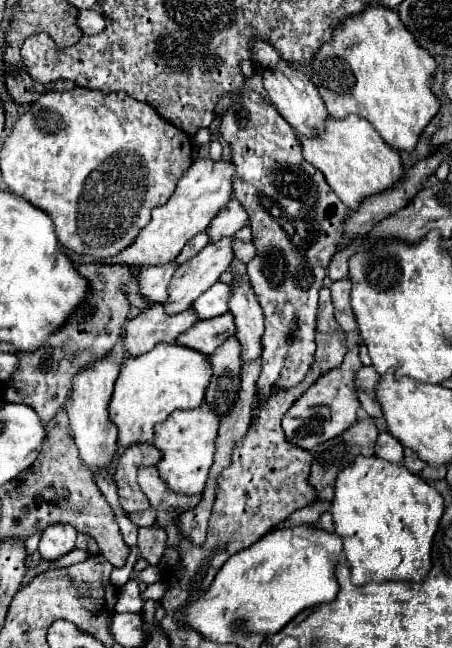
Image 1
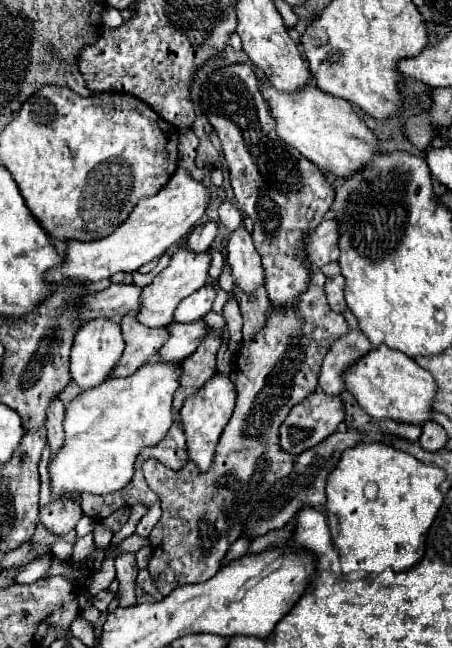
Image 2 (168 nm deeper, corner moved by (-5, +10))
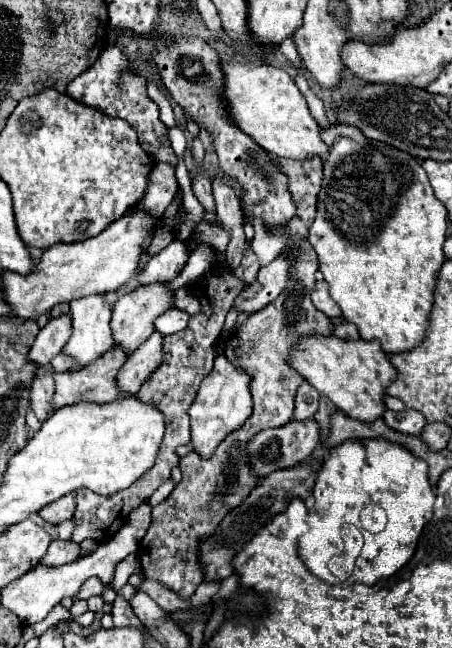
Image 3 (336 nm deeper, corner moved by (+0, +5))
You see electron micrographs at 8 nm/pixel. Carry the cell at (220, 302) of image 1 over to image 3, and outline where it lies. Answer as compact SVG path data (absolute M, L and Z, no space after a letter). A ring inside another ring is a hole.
M165 310L161 316L155 318L153 326L157 332L161 334L177 334L181 332L185 326L187 326L187 320L189 320L189 314L187 312L181 312L181 310Z

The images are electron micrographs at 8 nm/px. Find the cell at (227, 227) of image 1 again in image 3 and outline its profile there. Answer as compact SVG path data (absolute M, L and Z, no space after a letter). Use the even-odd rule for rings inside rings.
M173 240L159 254L151 256L149 264L145 264L139 270L139 284L147 286L147 284L173 282L181 274L187 258L189 258L187 244L181 240Z

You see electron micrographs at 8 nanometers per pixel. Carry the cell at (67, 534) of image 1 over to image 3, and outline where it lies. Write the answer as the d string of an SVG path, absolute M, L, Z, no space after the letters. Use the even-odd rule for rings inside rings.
M71 492L71 494L65 494L63 498L59 498L57 502L51 502L49 506L43 506L39 510L39 516L45 522L59 524L59 522L71 520L73 518L73 512L75 512L75 494Z

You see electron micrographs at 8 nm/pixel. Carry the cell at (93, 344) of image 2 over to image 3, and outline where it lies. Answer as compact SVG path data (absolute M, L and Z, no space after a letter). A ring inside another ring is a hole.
M105 294L83 296L69 302L69 306L73 334L63 354L73 356L79 366L87 366L93 360L101 358L109 348L113 348L109 330L111 306L105 300Z

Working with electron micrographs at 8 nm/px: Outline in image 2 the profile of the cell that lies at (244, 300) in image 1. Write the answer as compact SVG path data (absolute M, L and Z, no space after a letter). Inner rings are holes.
M242 227L230 235L228 241L228 265L234 277L234 285L248 297L264 285L262 263L258 251L250 241L250 233Z

